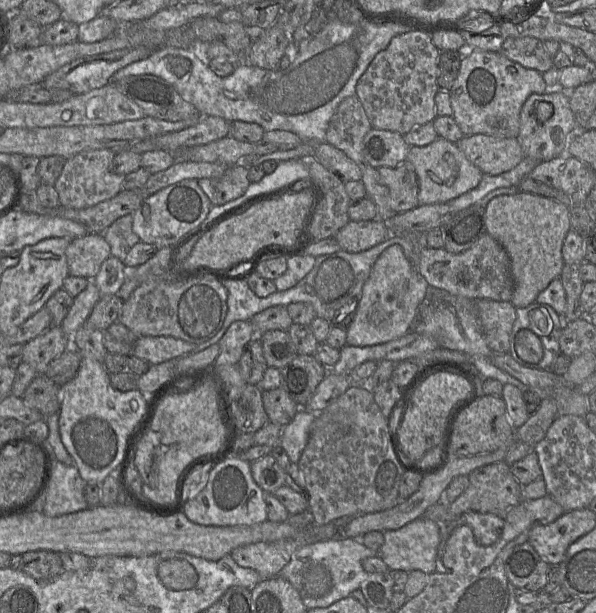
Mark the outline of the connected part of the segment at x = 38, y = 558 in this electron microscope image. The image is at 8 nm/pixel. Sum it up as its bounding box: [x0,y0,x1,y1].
[20,550,65,582]

